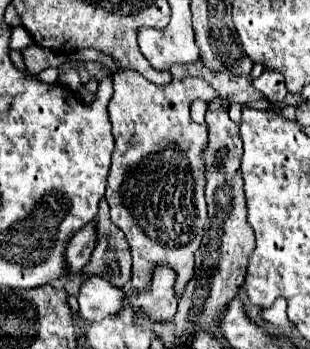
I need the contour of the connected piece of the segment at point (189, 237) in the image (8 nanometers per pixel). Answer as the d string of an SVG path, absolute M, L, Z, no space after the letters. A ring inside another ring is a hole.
M118 70L114 74L114 94L108 102L108 116L112 122L114 134L114 154L112 154L112 168L108 174L108 188L106 200L110 204L112 222L126 234L126 240L132 248L132 288L134 290L148 290L152 280L152 270L162 264L176 272L174 294L176 300L182 298L188 280L194 272L194 254L202 244L202 230L208 220L206 200L204 200L204 164L200 162L200 154L208 140L206 126L198 126L190 118L190 104L194 100L210 102L216 98L218 92L208 86L202 78L182 78L172 80L166 86L156 86L148 82L142 74L134 70Z

